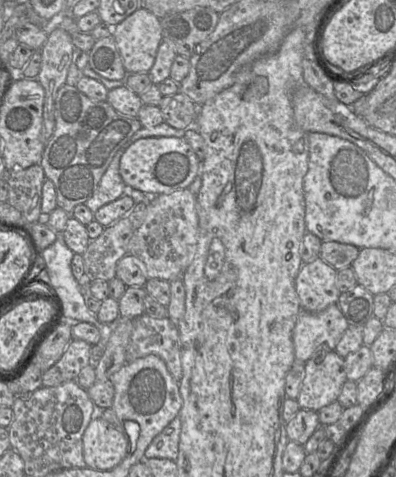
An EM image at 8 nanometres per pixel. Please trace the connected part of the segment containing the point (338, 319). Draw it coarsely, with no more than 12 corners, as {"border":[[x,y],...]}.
{"border":[[338,304],[302,311],[293,329],[296,361],[335,350],[349,326]]}

